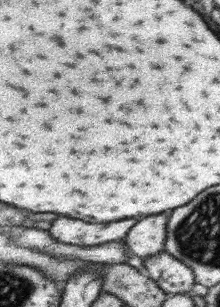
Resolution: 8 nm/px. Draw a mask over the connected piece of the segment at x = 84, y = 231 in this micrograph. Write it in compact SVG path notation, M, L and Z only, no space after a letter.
M62 217L54 221L49 229L54 239L60 243L78 247L104 246L106 243L125 241L128 232L138 223L138 219L122 219L116 223L84 223L80 219Z

